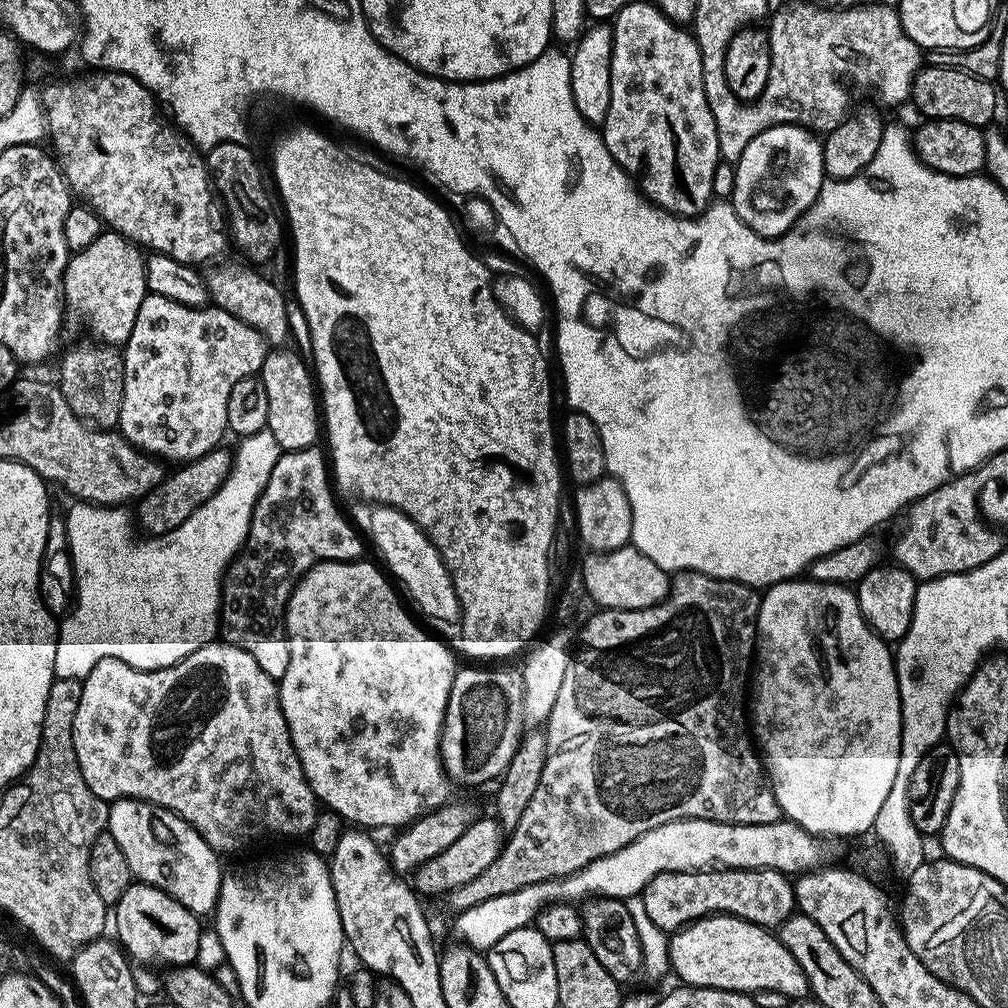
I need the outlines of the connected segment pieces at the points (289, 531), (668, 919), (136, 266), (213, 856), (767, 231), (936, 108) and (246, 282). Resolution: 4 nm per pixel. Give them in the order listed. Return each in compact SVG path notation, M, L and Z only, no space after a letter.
M313 446L297 452L284 452L278 462L274 462L274 470L270 470L270 478L254 506L244 547L229 564L224 574L224 585L220 588L218 632L223 643L246 650L246 654L250 654L250 658L254 658L254 662L258 662L258 666L262 666L262 670L266 670L266 674L270 674L270 678L277 682L282 678L282 674L286 674L286 666L290 666L290 646L288 636L284 632L284 611L296 584L315 564L327 560L359 560L365 555L359 534L352 529L351 522L340 513L340 508L332 497L334 488L330 483L330 464L325 453L323 456L318 449L319 447Z
M720 868L707 872L658 874L644 887L642 899L650 922L666 933L678 932L704 916L737 916L772 930L796 908L794 884L785 873L769 868Z
M111 230L101 231L90 246L69 255L63 282L67 311L84 320L99 343L113 346L127 344L138 310L144 297L149 295L145 259L145 253L137 245Z
M113 800L108 804L106 831L118 842L133 877L139 883L158 886L178 898L186 910L204 918L215 913L220 893L221 857L178 814L145 800Z
M799 124L776 125L758 134L752 139L750 146L742 150L742 158L735 161L734 167L734 190L730 197L732 209L742 222L746 222L746 226L750 226L750 230L769 238L786 234L795 226L804 211L818 198L820 187L826 179L823 168L823 143Z
M928 64L921 67L919 74L912 83L911 103L916 103L916 108L921 112L921 117L930 120L957 120L966 122L975 128L984 128L996 116L996 92L998 88L991 80L983 80L974 74L966 74L962 70L950 70L946 66Z
M220 264L217 268L209 267L203 273L204 281L208 287L209 301L215 307L226 310L234 318L246 322L258 334L264 336L265 344L269 346L284 346L288 340L288 300L284 292L272 280L267 280L262 271L244 264Z

